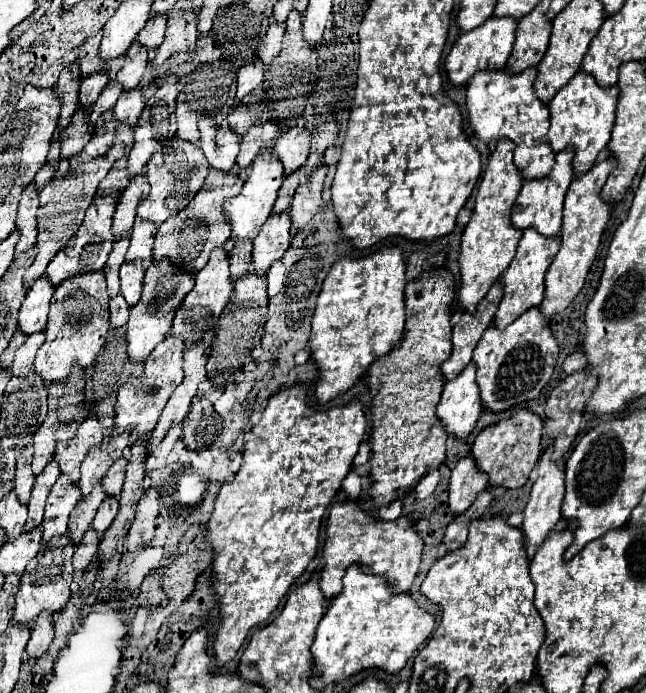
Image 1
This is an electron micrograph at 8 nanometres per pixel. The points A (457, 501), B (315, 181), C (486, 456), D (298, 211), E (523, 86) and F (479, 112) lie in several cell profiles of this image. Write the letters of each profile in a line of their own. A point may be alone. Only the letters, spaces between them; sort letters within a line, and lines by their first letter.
A
B D
C
E F

